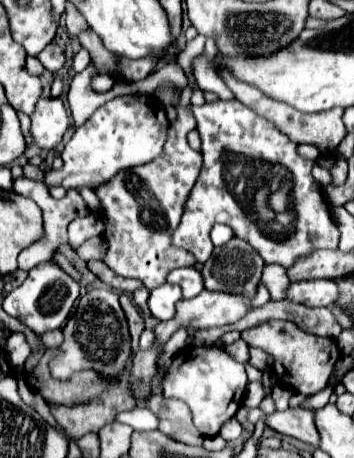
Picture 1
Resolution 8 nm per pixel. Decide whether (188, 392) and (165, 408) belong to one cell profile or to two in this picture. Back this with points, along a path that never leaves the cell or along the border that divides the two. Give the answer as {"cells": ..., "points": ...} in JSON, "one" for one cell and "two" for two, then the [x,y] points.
{"cells":"two","points":[[162,377],[161,388],[163,388],[164,397],[186,403],[192,412],[194,425],[205,437]]}

